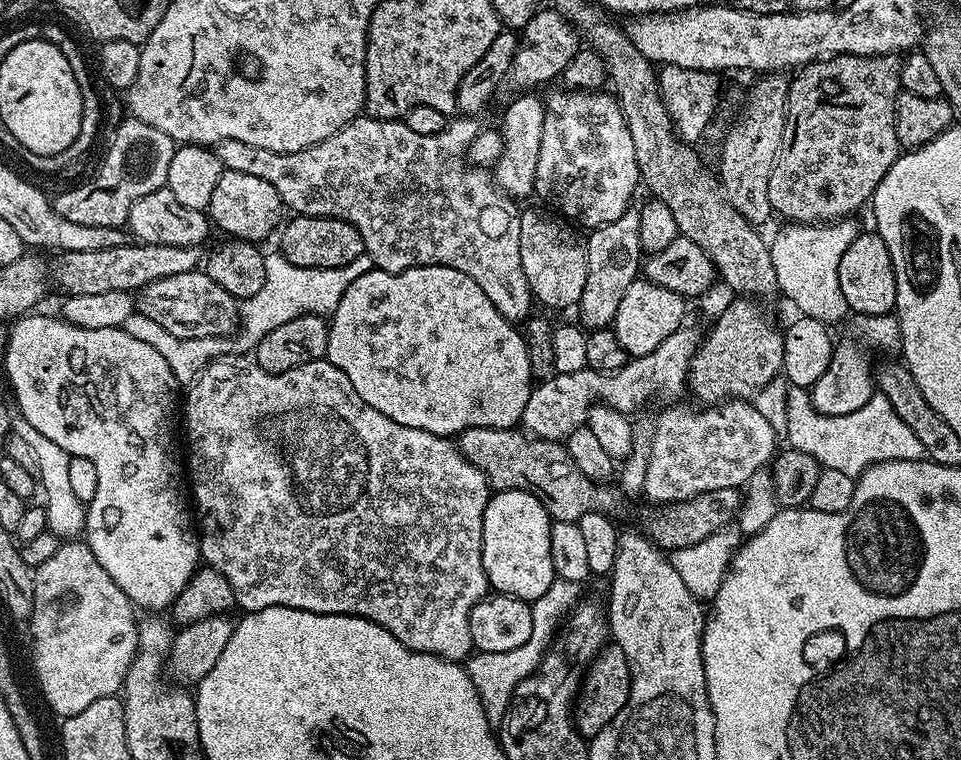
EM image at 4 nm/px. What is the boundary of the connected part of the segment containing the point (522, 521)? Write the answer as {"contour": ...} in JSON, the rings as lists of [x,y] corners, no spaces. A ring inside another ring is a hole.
{"contour":[[[526,490],[497,491],[489,495],[488,505],[482,518],[482,566],[486,570],[489,589],[501,596],[516,596],[519,600],[535,602],[550,590],[550,586],[558,579],[554,570],[554,562],[550,558],[550,530],[553,519],[546,506],[534,498]]]}

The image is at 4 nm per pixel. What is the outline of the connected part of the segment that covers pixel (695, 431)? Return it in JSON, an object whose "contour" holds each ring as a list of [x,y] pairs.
{"contour":[[[726,400],[715,406],[700,406],[697,407],[697,412],[692,408],[683,408],[682,405],[676,404],[673,408],[668,408],[661,414],[652,424],[652,441],[650,442],[650,463],[646,466],[646,486],[643,490],[645,497],[649,496],[652,500],[657,500],[657,505],[663,506],[666,504],[674,504],[677,500],[689,500],[692,496],[697,496],[703,492],[710,490],[722,490],[723,488],[739,489],[741,486],[747,485],[750,474],[754,474],[760,468],[765,467],[775,457],[778,451],[778,435],[774,428],[770,426],[766,419],[762,418],[758,410],[752,402],[748,400]]]}

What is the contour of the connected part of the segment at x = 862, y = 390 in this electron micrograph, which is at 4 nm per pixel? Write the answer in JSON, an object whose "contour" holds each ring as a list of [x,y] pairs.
{"contour":[[[895,313],[886,315],[853,315],[840,342],[832,349],[830,365],[810,393],[813,406],[824,415],[854,413],[876,394],[876,374],[870,362],[870,350],[888,352],[900,348],[901,326]]]}

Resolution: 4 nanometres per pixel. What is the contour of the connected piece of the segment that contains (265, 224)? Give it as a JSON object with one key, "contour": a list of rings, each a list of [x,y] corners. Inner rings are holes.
{"contour":[[[225,170],[222,178],[218,178],[218,186],[210,198],[210,206],[206,212],[211,223],[215,227],[217,224],[224,231],[225,237],[264,242],[272,231],[275,233],[281,227],[280,215],[285,215],[286,209],[282,198],[278,198],[278,190],[274,190],[270,182],[254,178],[250,174]]]}

